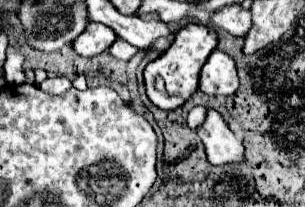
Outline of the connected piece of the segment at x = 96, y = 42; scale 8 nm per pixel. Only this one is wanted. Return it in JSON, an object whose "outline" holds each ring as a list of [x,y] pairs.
{"outline":[[[90,22],[86,26],[86,30],[72,42],[74,50],[80,54],[80,56],[96,56],[100,52],[104,52],[106,48],[110,48],[110,44],[116,40],[116,34],[104,26],[104,24],[98,24],[98,22]]]}

